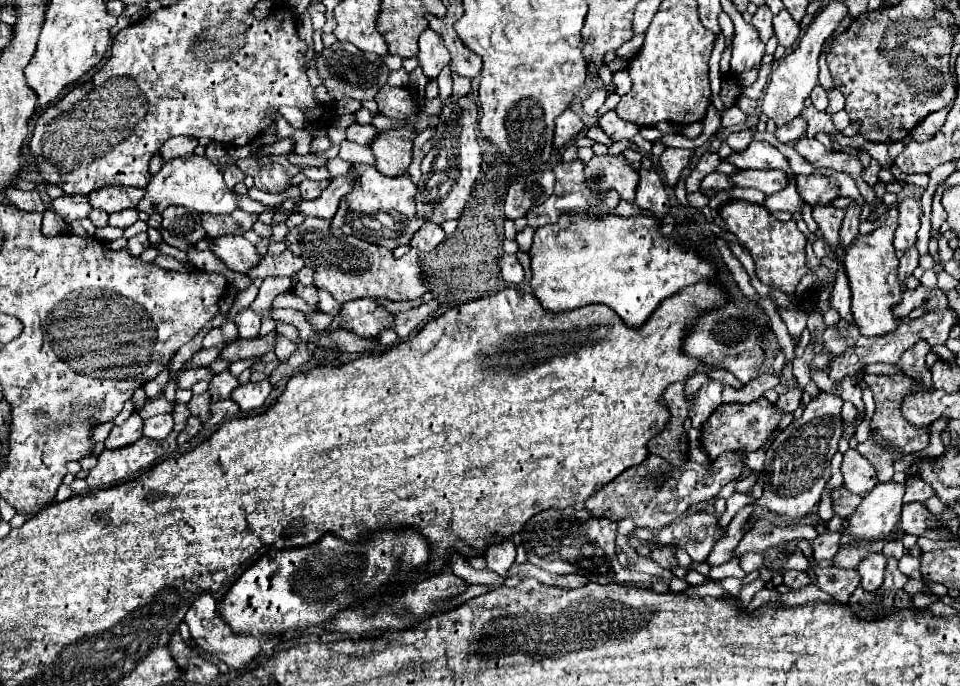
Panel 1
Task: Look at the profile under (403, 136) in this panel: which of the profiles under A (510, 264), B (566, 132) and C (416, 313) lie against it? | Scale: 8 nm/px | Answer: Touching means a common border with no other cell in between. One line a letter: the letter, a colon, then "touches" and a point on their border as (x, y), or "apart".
A: apart
B: apart
C: apart

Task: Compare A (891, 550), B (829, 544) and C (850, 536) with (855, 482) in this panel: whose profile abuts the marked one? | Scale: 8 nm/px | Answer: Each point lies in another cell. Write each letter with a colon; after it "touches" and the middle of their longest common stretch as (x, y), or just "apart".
A: apart
B: apart
C: touches (871, 490)

